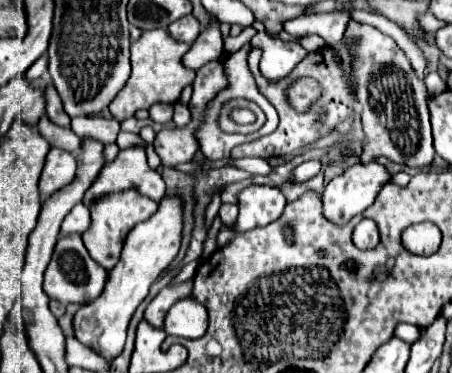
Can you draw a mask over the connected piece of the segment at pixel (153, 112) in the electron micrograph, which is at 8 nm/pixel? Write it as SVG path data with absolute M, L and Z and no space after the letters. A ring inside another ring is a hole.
M154 104L150 110L150 120L156 124L172 124L174 118L174 104Z

